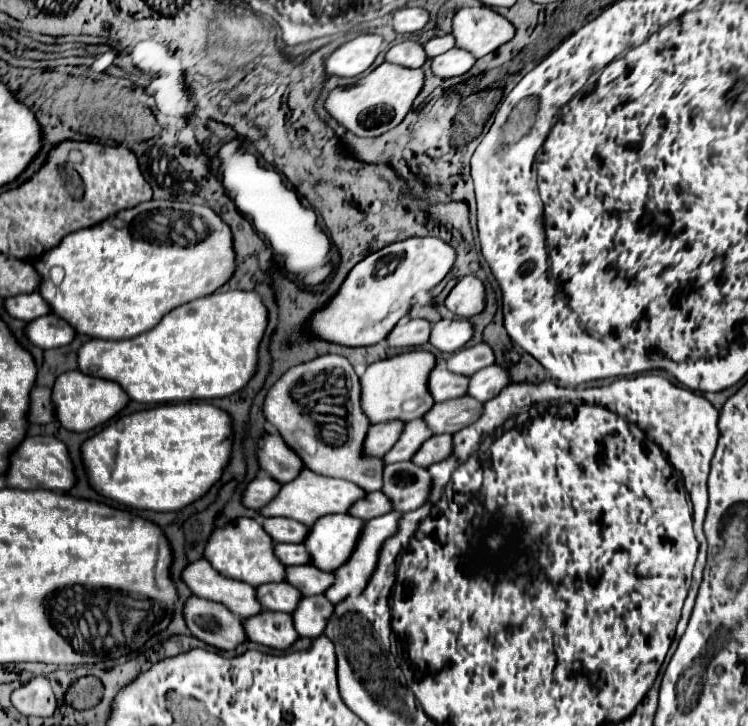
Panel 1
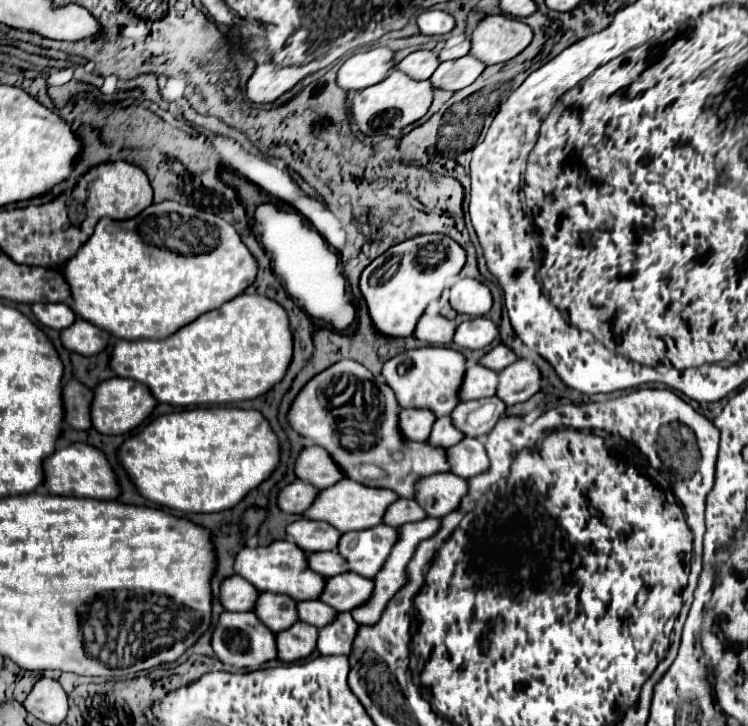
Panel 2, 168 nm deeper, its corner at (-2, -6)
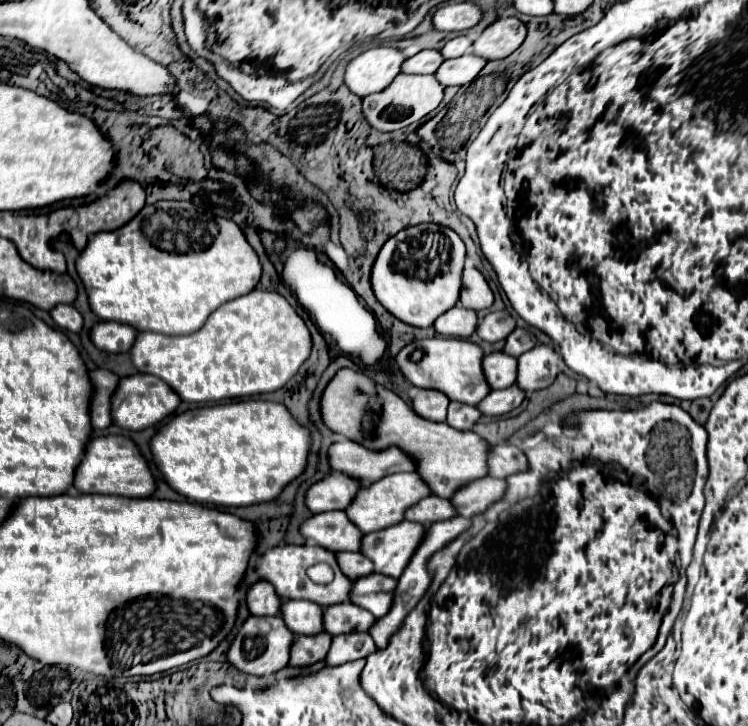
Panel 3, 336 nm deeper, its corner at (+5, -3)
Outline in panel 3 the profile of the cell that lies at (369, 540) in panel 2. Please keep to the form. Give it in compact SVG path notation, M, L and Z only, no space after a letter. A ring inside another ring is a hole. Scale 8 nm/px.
M402 521L396 527L388 527L384 531L368 533L362 541L362 553L374 563L376 571L388 577L398 579L400 571L404 571L412 551L416 551L416 543L420 543L420 535L424 535L426 525L414 521Z

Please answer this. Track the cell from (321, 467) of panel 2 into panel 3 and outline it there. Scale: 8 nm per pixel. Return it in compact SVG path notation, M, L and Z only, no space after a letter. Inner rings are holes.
M342 439L328 449L328 455L334 471L352 475L364 483L374 483L384 475L400 471L416 471L416 461L406 451L400 451L400 447L368 451L368 447L352 443L352 439Z

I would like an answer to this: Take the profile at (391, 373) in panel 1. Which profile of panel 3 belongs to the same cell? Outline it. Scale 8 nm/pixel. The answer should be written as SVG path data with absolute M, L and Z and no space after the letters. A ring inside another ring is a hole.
M434 337L434 339L420 339L406 345L398 355L396 363L402 369L404 377L416 385L426 389L436 389L446 393L452 401L476 405L480 403L492 389L484 379L484 371L480 367L480 359L484 357L482 347L466 339L454 337Z

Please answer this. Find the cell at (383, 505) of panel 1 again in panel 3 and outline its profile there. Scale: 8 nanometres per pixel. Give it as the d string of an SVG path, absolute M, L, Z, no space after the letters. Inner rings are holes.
M426 497L424 501L414 505L414 511L406 513L410 521L418 521L418 523L436 523L436 521L444 521L450 517L456 517L458 511L456 507L448 501L448 499L440 499L440 497Z

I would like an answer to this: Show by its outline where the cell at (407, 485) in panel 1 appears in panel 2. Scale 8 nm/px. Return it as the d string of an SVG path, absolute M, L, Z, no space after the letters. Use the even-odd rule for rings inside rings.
M429 474L415 482L415 502L427 512L431 518L441 518L459 506L459 500L467 494L467 480L453 474Z

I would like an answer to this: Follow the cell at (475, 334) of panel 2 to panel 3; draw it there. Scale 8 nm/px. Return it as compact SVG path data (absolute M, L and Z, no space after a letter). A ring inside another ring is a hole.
M494 311L486 315L478 325L478 335L484 341L504 341L518 327L516 319L508 311Z

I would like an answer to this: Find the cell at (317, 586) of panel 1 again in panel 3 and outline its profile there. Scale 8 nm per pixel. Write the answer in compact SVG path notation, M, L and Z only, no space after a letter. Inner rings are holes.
M376 573L354 581L350 601L372 611L374 617L380 617L392 607L392 591L396 591L396 579Z

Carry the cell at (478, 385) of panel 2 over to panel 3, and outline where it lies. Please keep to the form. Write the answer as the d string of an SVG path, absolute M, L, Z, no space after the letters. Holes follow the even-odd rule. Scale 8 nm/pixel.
M494 351L484 357L484 373L492 389L506 389L516 383L516 357Z

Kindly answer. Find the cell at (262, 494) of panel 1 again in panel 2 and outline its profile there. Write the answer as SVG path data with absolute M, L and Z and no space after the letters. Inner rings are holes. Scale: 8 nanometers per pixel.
M291 482L277 494L277 508L281 512L291 512L291 514L301 514L311 506L311 500L315 498L317 488L313 488L307 482Z

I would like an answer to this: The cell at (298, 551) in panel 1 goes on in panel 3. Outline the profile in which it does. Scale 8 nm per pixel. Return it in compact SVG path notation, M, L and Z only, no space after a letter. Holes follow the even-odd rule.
M338 553L338 565L344 571L346 577L350 579L360 579L364 575L372 575L372 561L366 559L366 555L362 553Z

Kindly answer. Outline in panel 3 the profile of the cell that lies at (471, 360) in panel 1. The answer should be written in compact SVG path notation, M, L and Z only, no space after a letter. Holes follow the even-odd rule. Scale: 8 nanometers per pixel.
M520 327L520 329L516 329L514 333L510 333L510 335L508 335L506 345L504 345L504 351L506 351L508 355L520 357L522 353L530 351L536 343L538 343L538 341L536 341L536 335L534 335L534 333L530 333L528 329Z

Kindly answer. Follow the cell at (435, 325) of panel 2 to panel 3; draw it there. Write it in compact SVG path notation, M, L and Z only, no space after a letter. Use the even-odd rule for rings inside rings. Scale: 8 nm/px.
M460 305L452 307L450 311L446 311L444 315L438 317L438 321L434 323L434 329L444 335L444 337L460 337L460 339L468 339L476 333L478 327L478 313L468 311Z

